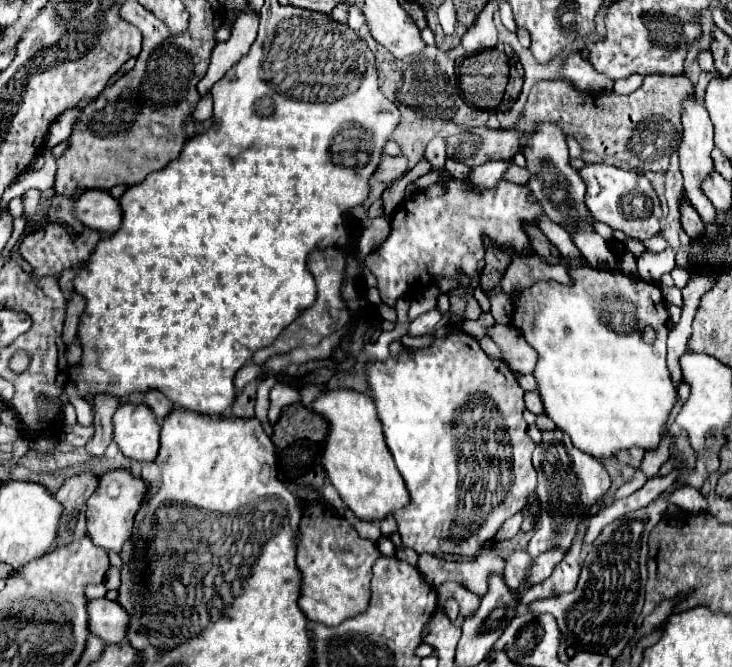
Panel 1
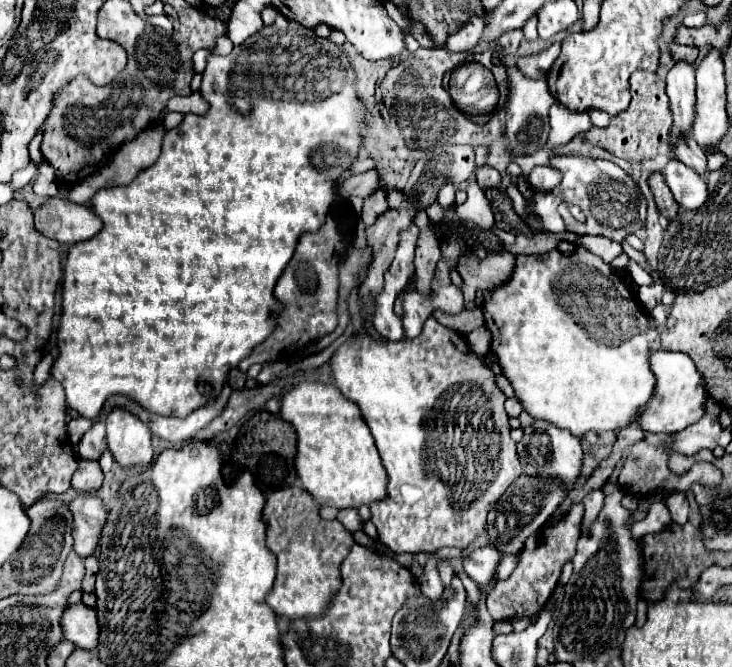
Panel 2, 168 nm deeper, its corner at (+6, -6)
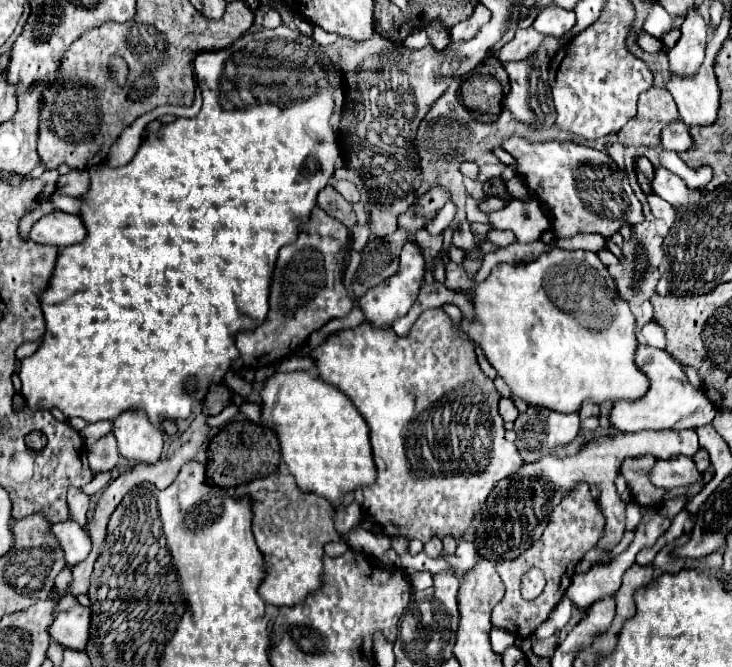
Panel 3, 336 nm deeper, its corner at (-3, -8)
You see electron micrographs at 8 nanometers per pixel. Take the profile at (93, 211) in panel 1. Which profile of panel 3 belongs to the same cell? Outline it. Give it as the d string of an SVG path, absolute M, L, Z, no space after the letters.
M50 212L42 216L30 230L30 240L38 244L52 244L58 248L82 242L84 236L86 228L82 228L80 216L64 212Z

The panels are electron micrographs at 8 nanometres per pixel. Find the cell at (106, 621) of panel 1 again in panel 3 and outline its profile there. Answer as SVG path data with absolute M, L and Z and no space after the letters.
M74 604L66 612L58 612L50 624L50 638L64 648L84 650L88 642L90 608Z

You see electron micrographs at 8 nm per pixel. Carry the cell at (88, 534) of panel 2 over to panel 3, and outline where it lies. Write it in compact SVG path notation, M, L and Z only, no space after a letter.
M72 520L52 524L52 534L56 536L66 564L78 564L82 562L90 552L90 538L86 536L86 530Z

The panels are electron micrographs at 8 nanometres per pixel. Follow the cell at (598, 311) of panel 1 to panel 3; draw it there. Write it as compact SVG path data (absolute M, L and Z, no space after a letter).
M554 248L550 252L542 252L536 260L530 262L520 262L520 264L498 264L490 270L490 276L484 282L476 282L474 274L468 274L464 270L462 264L454 264L452 260L446 264L446 288L450 288L452 292L462 292L462 294L472 294L472 304L474 304L474 320L462 318L460 322L460 330L476 344L482 348L486 360L490 362L490 366L498 372L498 376L510 386L512 396L522 398L526 404L530 406L542 406L542 408L550 408L550 410L558 410L558 412L578 412L580 404L584 400L592 400L592 402L614 402L614 400L636 400L638 396L642 396L642 392L646 392L648 388L648 380L646 374L638 372L636 364L634 364L634 348L636 348L636 318L630 312L630 306L626 300L616 296L614 290L614 280L608 274L606 266L600 262L600 258L594 252L586 252L586 250L560 250Z

